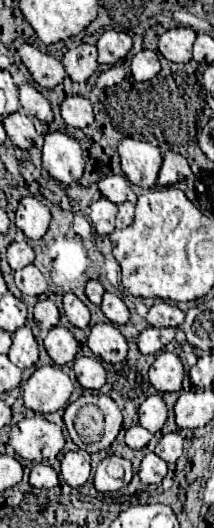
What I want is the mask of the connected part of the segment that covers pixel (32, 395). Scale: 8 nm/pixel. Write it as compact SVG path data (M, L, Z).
M58 366L36 368L34 374L22 384L26 408L48 414L64 408L74 390L70 376Z

